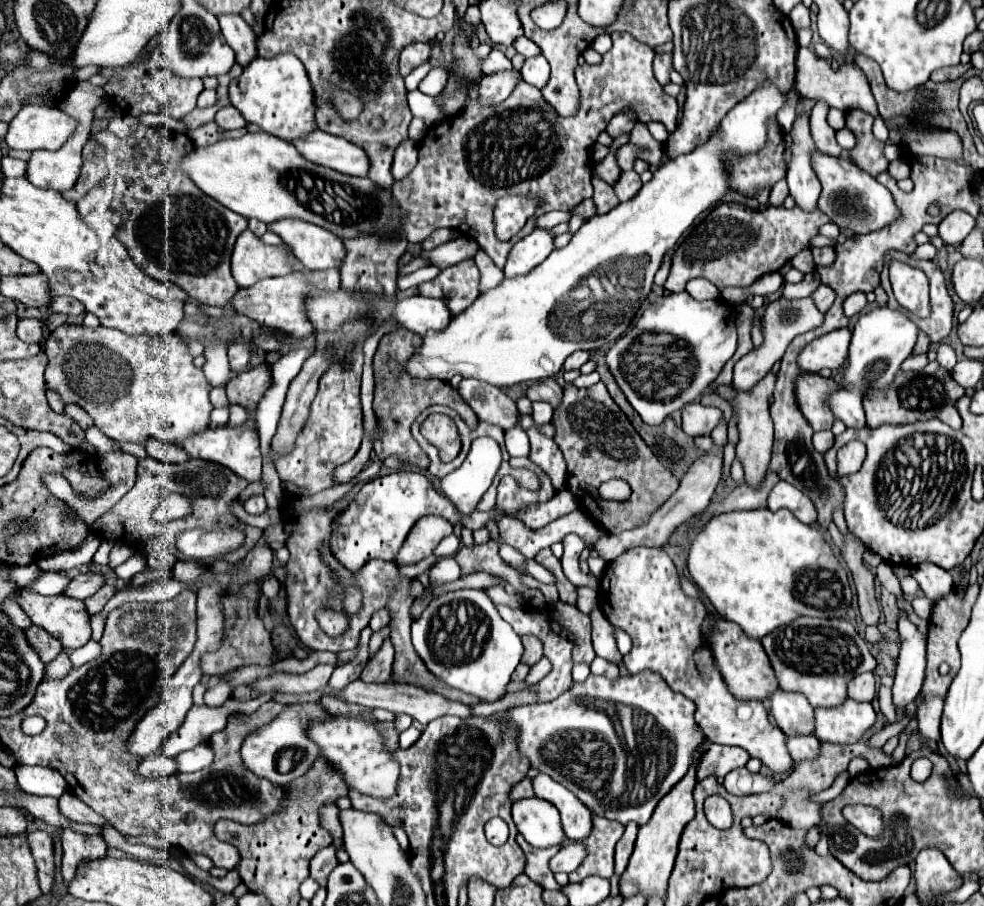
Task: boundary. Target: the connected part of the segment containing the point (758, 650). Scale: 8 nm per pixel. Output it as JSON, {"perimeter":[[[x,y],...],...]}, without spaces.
{"perimeter":[[[716,619],[716,631],[710,635],[710,647],[716,659],[716,667],[722,673],[730,693],[734,693],[742,701],[764,701],[778,689],[778,679],[774,675],[774,669],[762,649],[762,643],[758,639],[748,637],[736,623],[730,623],[726,619]]]}

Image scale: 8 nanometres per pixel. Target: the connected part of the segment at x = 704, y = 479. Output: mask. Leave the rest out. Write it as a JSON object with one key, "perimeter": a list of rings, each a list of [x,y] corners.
{"perimeter":[[[722,419],[718,423],[718,427],[714,427],[714,431],[710,433],[712,441],[714,441],[714,449],[710,449],[706,455],[698,457],[698,461],[694,461],[690,465],[690,469],[686,471],[686,475],[680,481],[680,489],[674,493],[674,497],[670,501],[666,501],[652,517],[646,525],[630,529],[630,531],[622,531],[620,535],[604,535],[598,543],[596,543],[596,551],[600,553],[600,557],[604,561],[614,561],[614,557],[622,555],[624,551],[632,549],[632,547],[642,547],[642,545],[650,545],[650,547],[664,547],[670,539],[670,535],[676,531],[676,527],[680,527],[688,517],[692,517],[694,513],[700,513],[708,507],[712,493],[720,481],[720,473],[722,473],[722,453],[724,453],[724,445],[726,445],[726,429],[728,429],[728,421]]]}

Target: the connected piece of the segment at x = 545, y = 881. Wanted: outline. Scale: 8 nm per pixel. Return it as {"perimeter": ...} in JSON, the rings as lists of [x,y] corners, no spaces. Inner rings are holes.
{"perimeter":[[[522,835],[516,837],[516,843],[522,847],[524,855],[526,855],[526,875],[536,881],[538,885],[542,885],[544,889],[562,889],[554,877],[552,871],[548,867],[548,861],[554,857],[554,853],[558,851],[558,847],[550,847],[550,849],[534,849],[530,843],[524,841]]]}

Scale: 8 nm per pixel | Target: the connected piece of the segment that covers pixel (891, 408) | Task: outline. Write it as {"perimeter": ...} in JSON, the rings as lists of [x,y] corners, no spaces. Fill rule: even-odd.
{"perimeter":[[[932,361],[922,371],[900,371],[898,377],[894,377],[894,383],[884,389],[870,389],[864,399],[864,411],[868,427],[880,427],[886,423],[916,423],[916,421],[928,421],[928,419],[940,419],[948,423],[952,429],[960,429],[962,419],[956,409],[956,401],[964,395],[964,387],[960,387],[950,371],[940,367],[940,363]]]}

